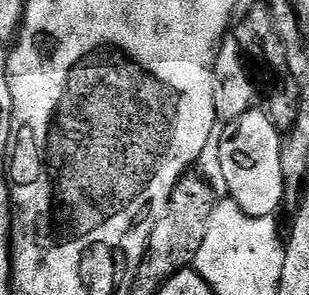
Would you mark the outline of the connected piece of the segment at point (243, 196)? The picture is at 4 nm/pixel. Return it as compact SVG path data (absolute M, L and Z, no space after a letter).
M253 110L242 114L242 118L230 120L224 124L221 142L221 170L226 178L228 196L250 216L277 215L284 204L284 179L282 178L282 158L280 157L281 129L274 126L267 111Z

